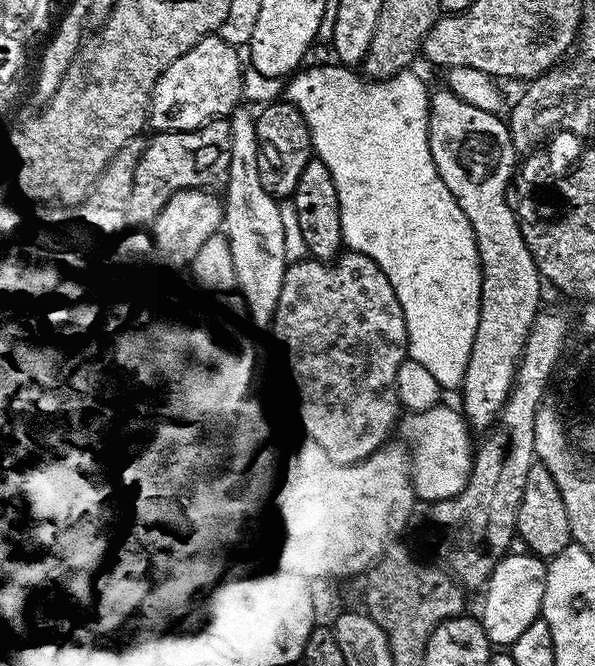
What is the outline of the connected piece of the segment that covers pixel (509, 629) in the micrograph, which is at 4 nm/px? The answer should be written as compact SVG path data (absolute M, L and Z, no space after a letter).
M509 554L499 560L488 579L484 596L482 623L489 641L496 646L510 646L535 620L541 619L544 607L544 583L548 578L545 561L539 556Z

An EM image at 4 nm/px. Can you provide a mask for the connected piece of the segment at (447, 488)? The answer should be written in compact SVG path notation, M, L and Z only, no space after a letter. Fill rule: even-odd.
M441 402L435 408L425 412L408 412L398 424L398 432L404 435L405 442L412 447L412 452L410 451L410 479L415 495L419 499L421 496L422 499L428 500L427 502L450 500L452 497L457 496L467 484L474 463L472 440L468 437L470 425L457 409L456 413L454 409L447 408L446 404Z

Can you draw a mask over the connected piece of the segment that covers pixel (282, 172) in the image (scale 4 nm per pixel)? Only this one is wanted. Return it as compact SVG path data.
M287 102L268 104L256 116L256 133L260 151L262 186L266 186L271 196L292 197L296 192L298 180L302 178L302 170L306 170L306 162L314 159L314 149L310 130L306 126L306 118L302 118L300 111Z

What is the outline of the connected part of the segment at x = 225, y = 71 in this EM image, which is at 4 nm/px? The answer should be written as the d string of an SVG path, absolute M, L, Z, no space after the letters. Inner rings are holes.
M213 34L203 36L182 58L174 58L158 78L152 91L150 124L156 132L185 132L209 124L211 120L231 117L241 107L244 72L233 45Z

